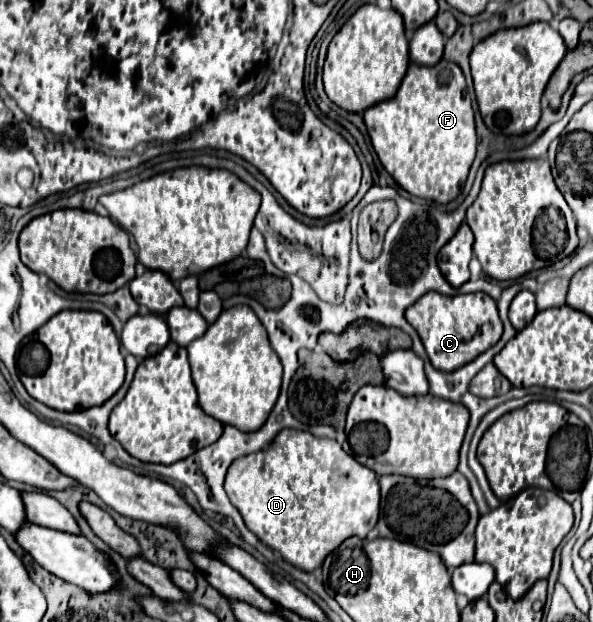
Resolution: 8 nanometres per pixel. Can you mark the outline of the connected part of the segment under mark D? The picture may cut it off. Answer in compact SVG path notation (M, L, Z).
M284 429L268 449L236 459L226 473L226 493L230 503L240 511L246 527L262 543L280 551L288 563L304 571L320 567L326 555L348 537L356 535L364 539L380 515L380 485L376 473L354 461L338 441L314 437L308 431Z

